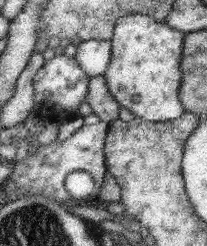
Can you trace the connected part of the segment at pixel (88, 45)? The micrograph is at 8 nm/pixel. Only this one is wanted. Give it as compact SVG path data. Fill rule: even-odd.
M89 39L80 42L76 47L72 47L76 63L88 77L100 76L108 67L111 58L111 45L109 41L100 39Z

